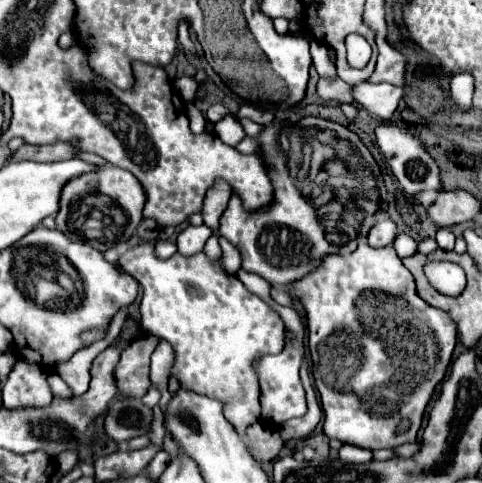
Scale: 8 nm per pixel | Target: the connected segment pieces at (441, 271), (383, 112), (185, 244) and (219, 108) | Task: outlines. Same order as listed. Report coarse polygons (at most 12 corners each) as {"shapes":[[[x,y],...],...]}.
{"shapes":[[[430,262],[430,282],[446,294],[466,286],[464,270],[450,262]],[[370,84],[354,100],[372,116],[388,120],[404,98],[404,88]],[[188,226],[178,234],[178,252],[194,256],[204,250],[212,230]],[[214,104],[208,108],[206,118],[218,122],[230,116],[226,106]]]}

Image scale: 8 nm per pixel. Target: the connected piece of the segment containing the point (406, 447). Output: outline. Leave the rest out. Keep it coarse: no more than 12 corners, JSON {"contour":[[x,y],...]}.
{"contour":[[422,441],[396,448],[400,458],[411,458],[420,450]]}

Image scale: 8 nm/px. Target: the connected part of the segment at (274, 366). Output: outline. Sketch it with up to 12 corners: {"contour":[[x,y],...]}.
{"contour":[[304,338],[256,362],[262,420],[306,414]]}

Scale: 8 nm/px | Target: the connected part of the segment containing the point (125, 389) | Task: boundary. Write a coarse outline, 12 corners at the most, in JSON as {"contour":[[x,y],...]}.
{"contour":[[148,334],[124,350],[116,366],[120,394],[142,398],[150,382]]}

